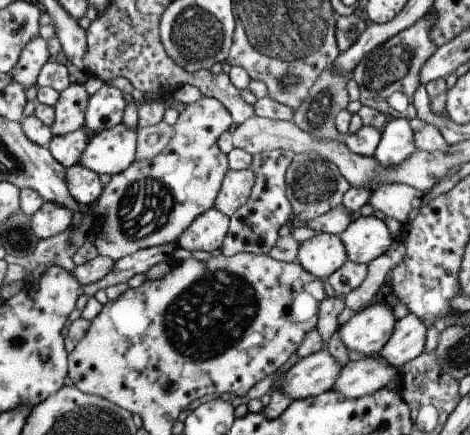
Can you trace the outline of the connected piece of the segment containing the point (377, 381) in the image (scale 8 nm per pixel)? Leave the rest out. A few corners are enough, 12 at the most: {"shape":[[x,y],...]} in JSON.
{"shape":[[383,357],[347,361],[331,389],[357,398],[388,387],[399,370]]}

